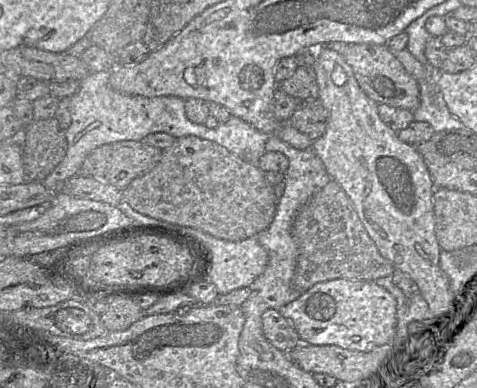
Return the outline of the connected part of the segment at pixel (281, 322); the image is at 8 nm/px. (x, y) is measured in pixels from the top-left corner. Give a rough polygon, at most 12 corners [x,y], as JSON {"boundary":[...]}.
{"boundary":[[277,309],[263,313],[267,340],[283,352],[299,344],[295,327]]}

